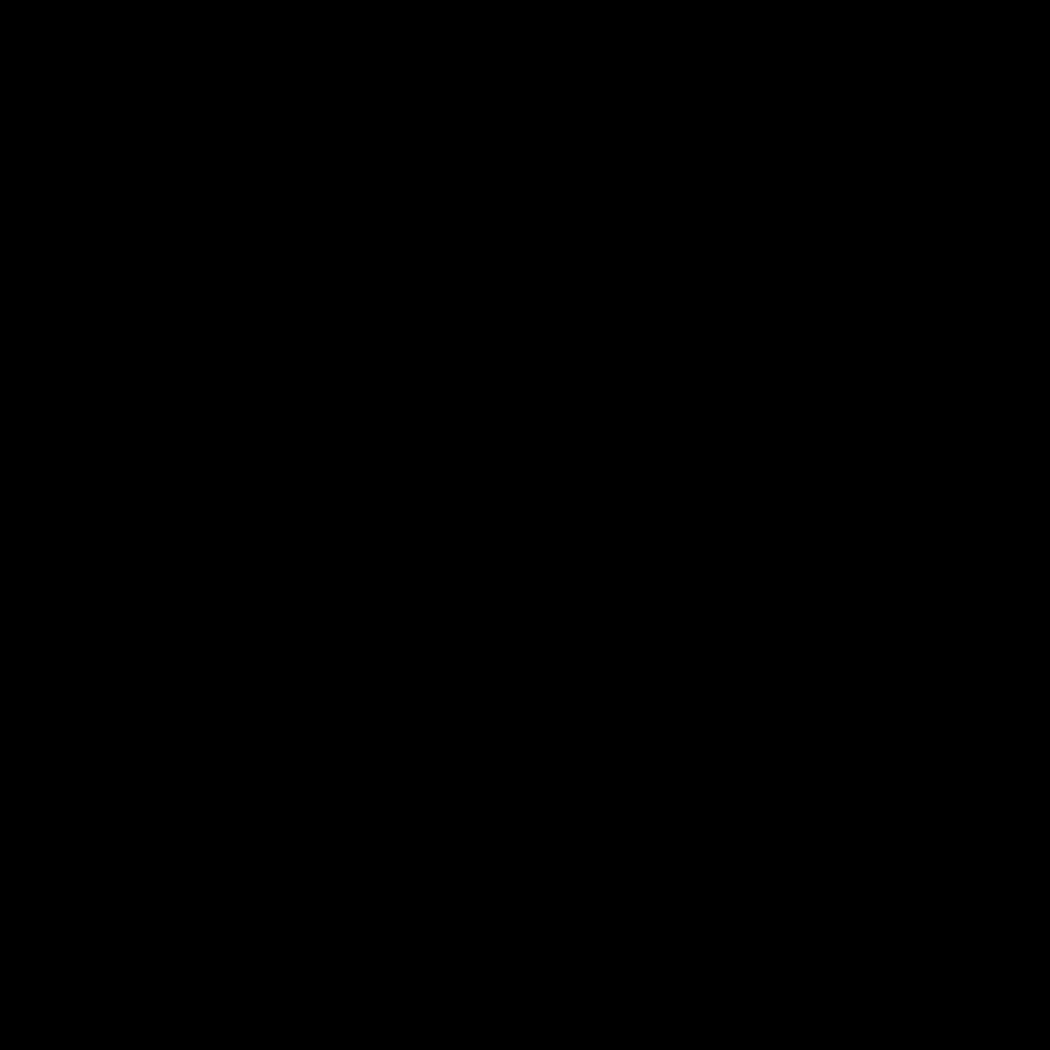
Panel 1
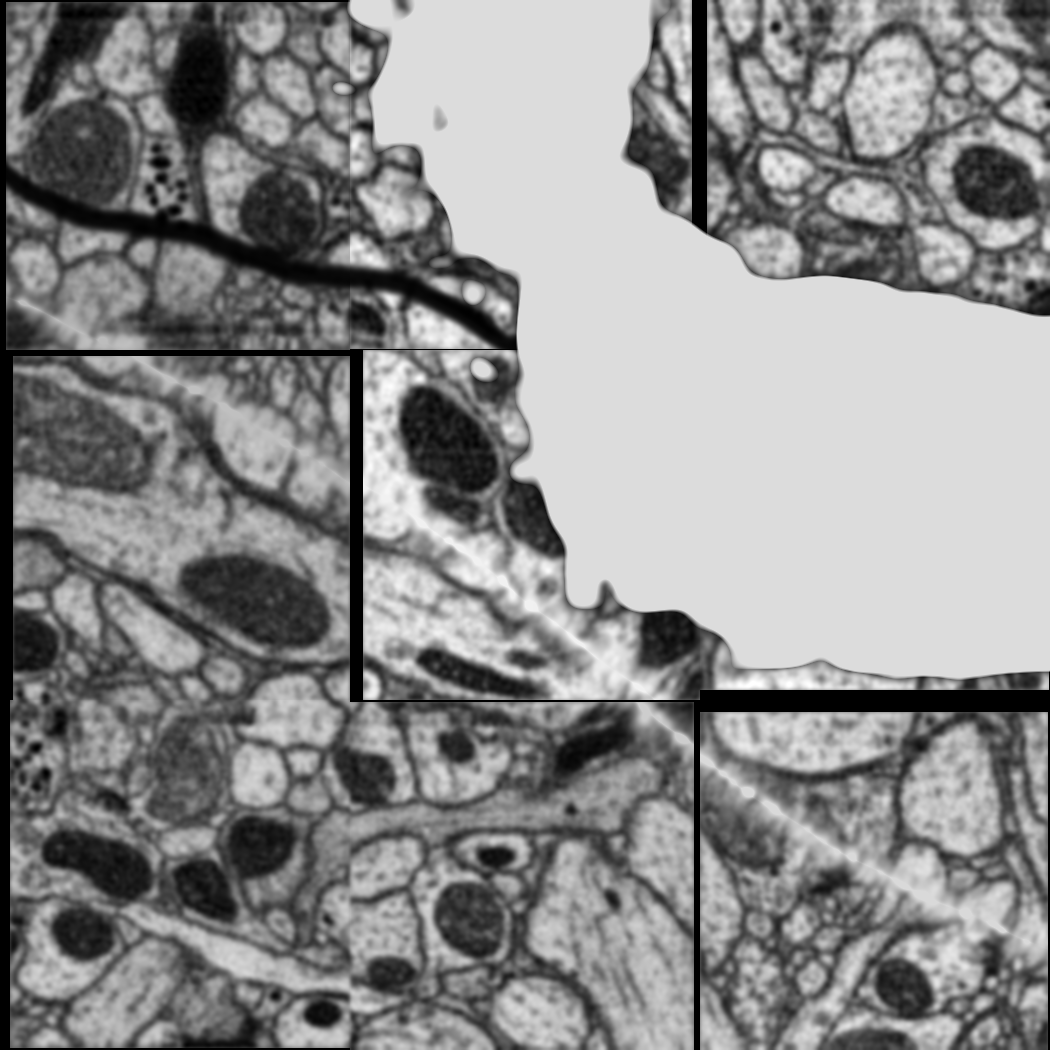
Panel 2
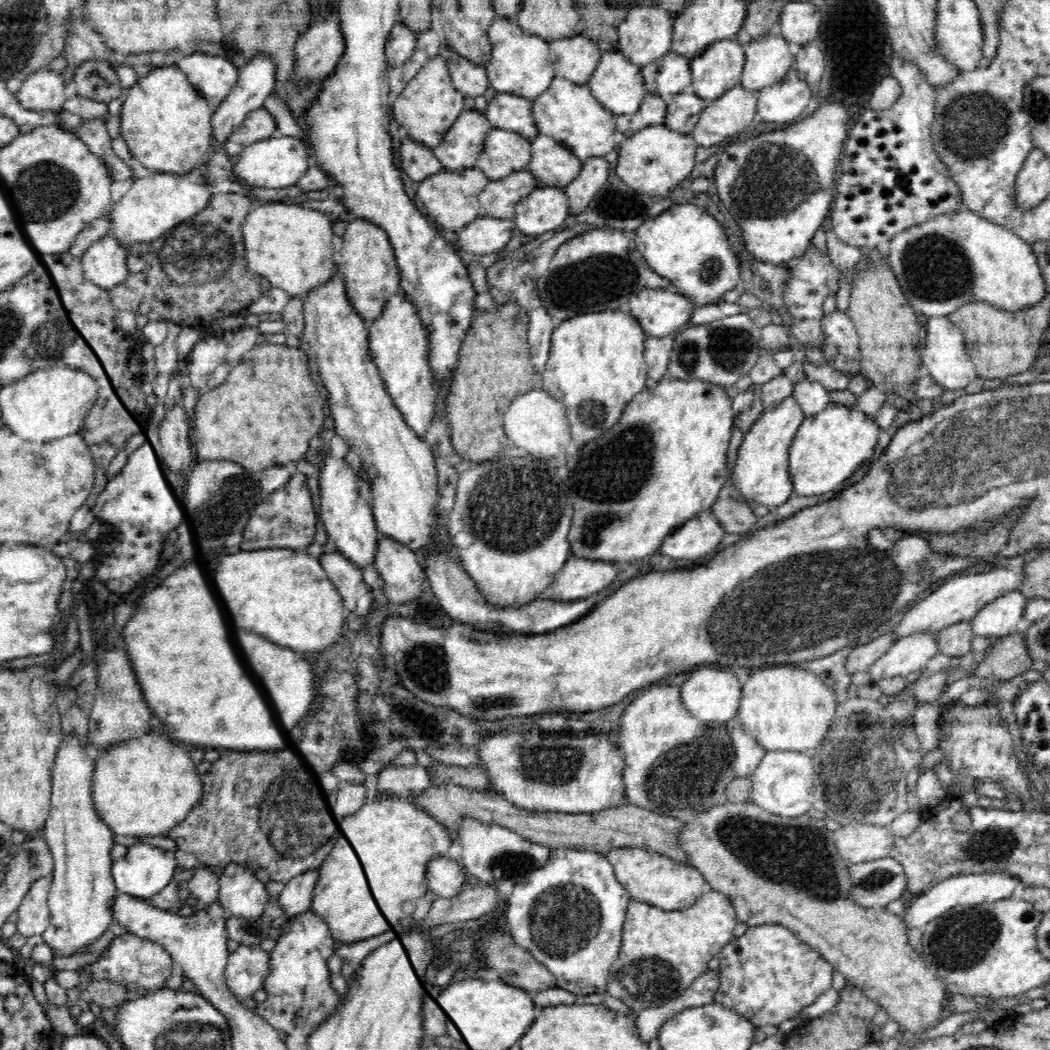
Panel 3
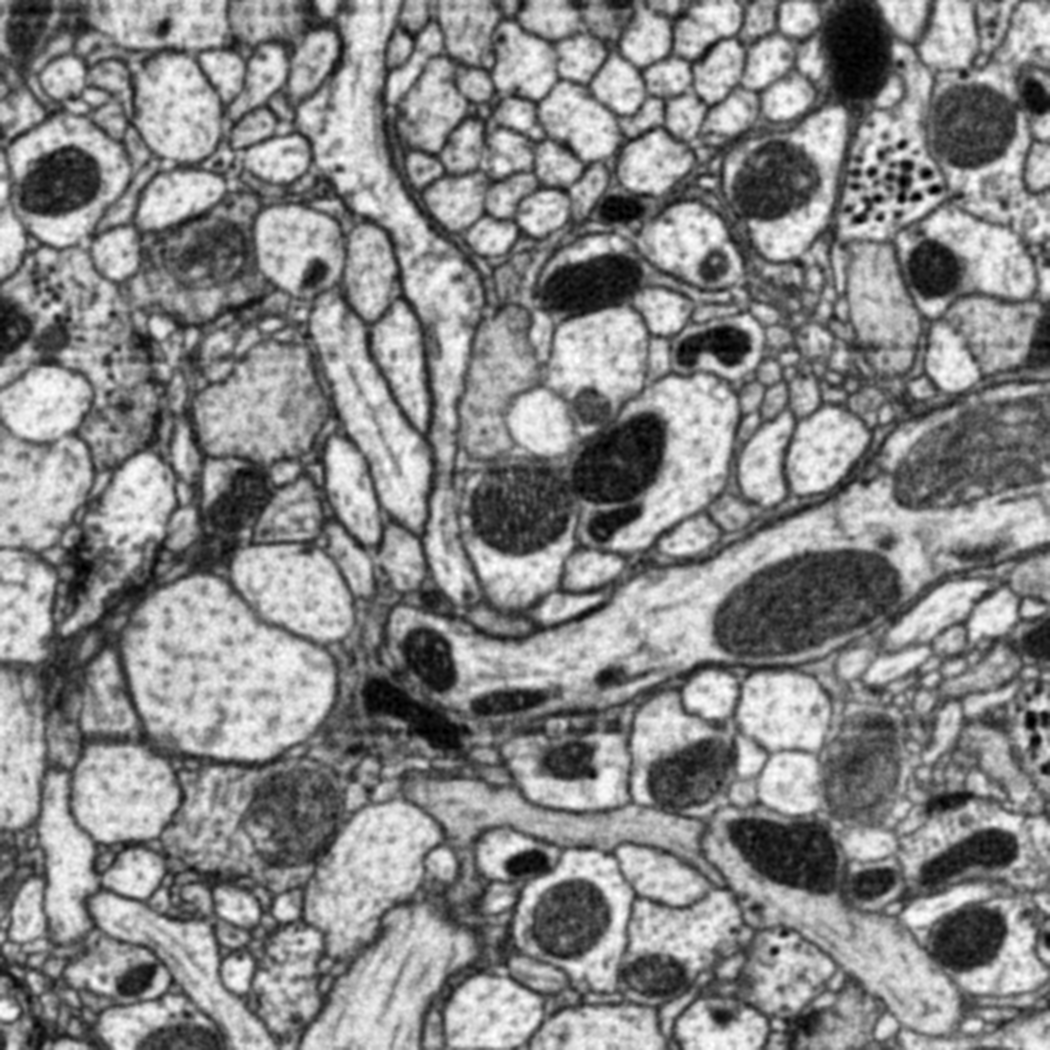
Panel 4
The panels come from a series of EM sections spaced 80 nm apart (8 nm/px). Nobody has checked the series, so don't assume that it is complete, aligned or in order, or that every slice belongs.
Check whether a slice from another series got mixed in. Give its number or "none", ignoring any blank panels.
none

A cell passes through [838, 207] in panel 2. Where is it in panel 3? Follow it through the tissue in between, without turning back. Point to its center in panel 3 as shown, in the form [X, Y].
[156, 203]

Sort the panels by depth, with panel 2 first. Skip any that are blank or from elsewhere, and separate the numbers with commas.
2, 4, 3

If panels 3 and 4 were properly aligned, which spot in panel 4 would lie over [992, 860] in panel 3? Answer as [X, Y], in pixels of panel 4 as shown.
[996, 858]

